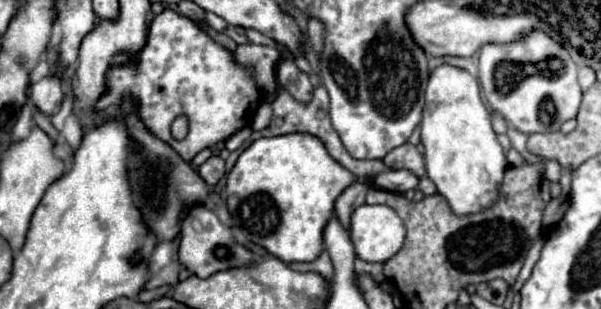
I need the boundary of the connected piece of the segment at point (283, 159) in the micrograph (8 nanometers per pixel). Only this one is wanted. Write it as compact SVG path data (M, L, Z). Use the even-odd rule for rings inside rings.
M296 132L296 134L286 134L286 136L258 138L258 140L254 140L254 142L240 154L238 162L234 164L232 172L228 174L226 206L228 206L230 214L232 214L232 220L234 220L232 224L234 224L236 228L240 228L250 242L254 242L254 244L266 248L270 254L274 254L274 256L276 256L278 260L282 260L282 262L312 262L312 260L316 260L316 258L324 252L324 228L326 228L326 224L330 222L330 218L332 218L332 214L334 214L334 204L336 204L338 196L340 196L348 186L352 186L356 180L358 180L358 178L356 178L354 174L350 174L350 170L346 170L340 162L336 162L336 160L328 154L326 146L324 146L318 138L314 138L312 134L300 134L300 132Z

